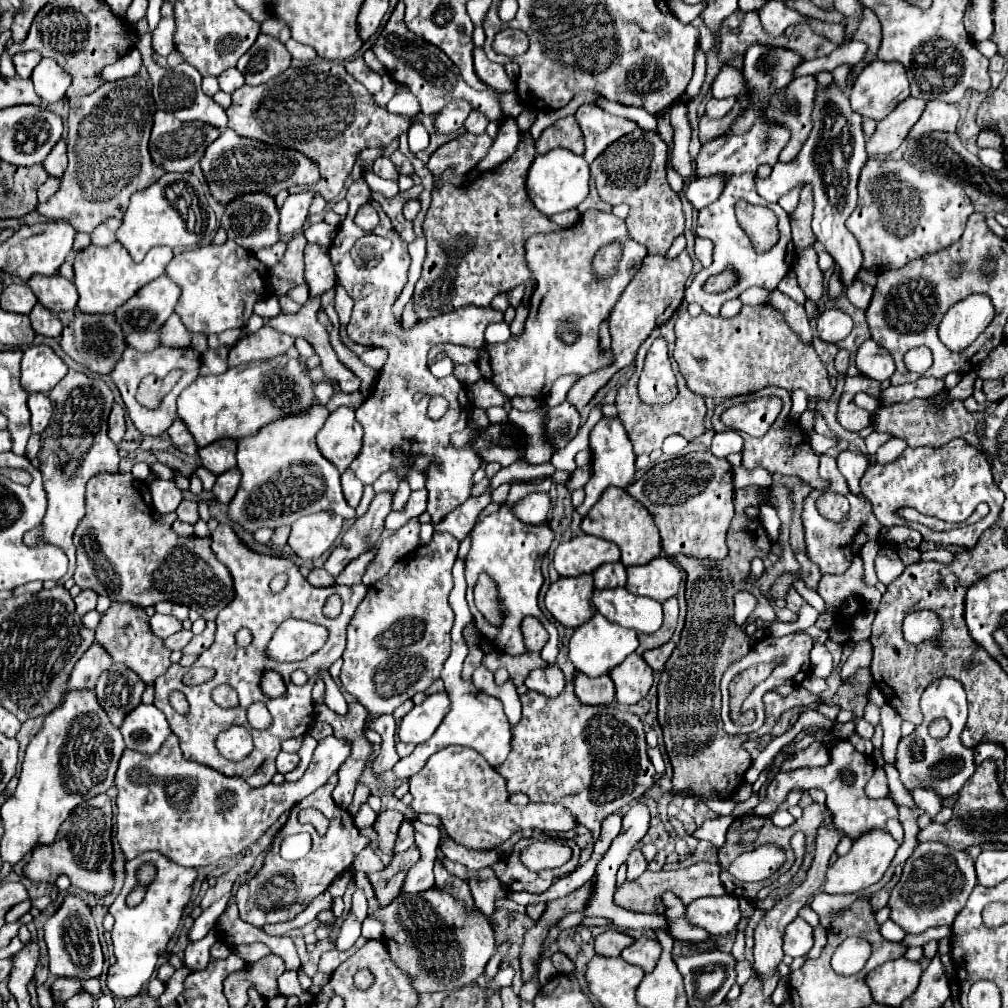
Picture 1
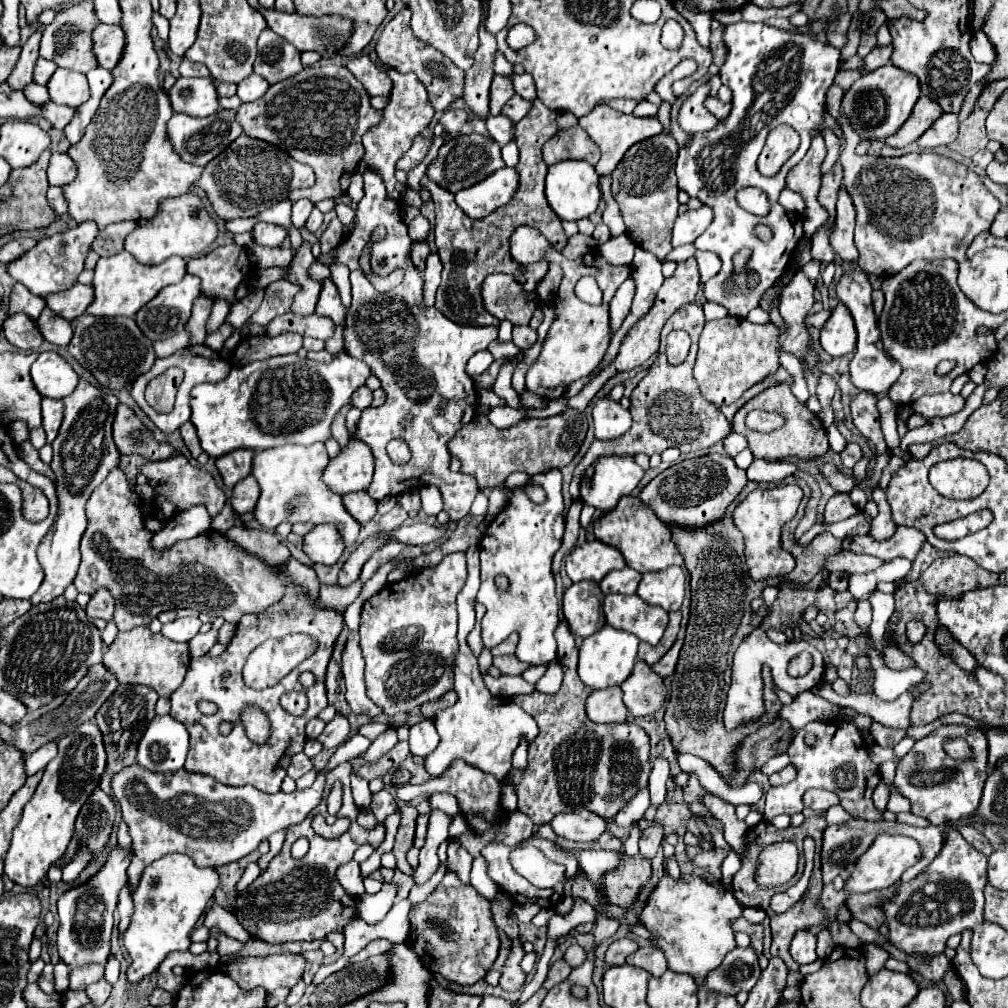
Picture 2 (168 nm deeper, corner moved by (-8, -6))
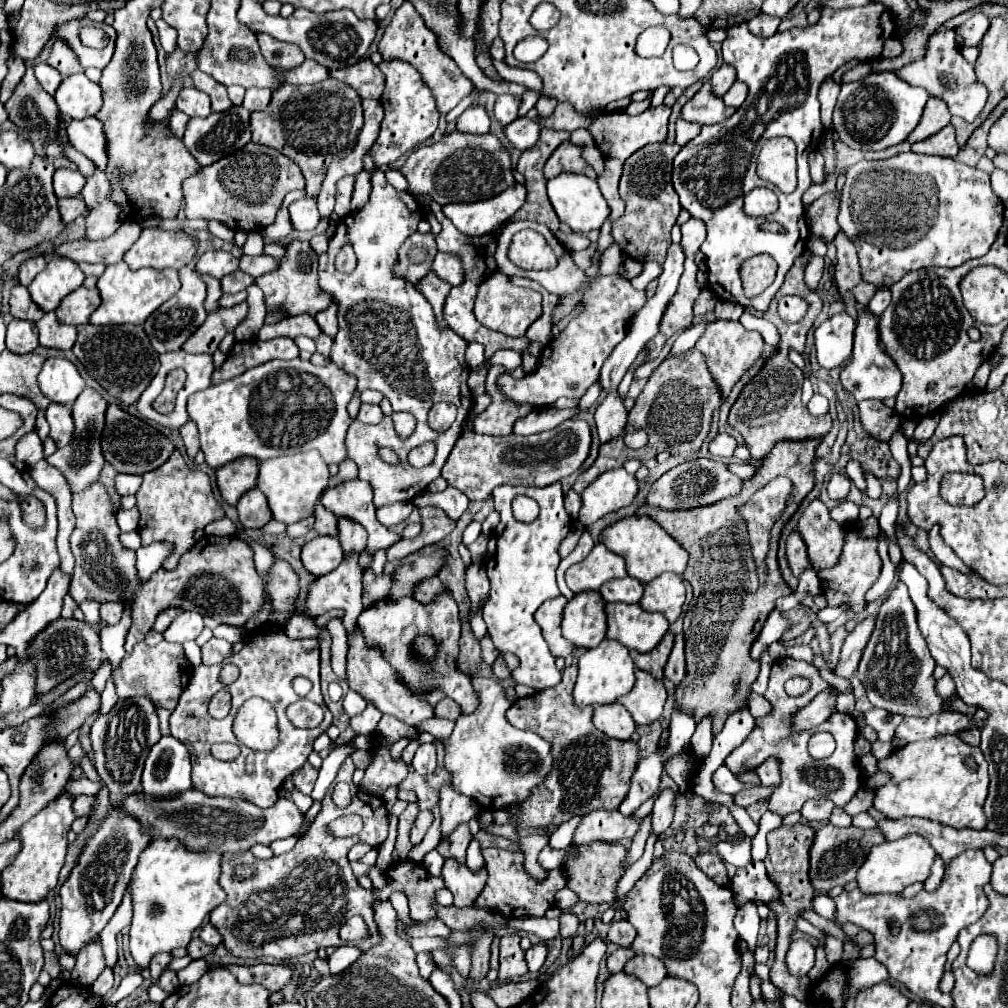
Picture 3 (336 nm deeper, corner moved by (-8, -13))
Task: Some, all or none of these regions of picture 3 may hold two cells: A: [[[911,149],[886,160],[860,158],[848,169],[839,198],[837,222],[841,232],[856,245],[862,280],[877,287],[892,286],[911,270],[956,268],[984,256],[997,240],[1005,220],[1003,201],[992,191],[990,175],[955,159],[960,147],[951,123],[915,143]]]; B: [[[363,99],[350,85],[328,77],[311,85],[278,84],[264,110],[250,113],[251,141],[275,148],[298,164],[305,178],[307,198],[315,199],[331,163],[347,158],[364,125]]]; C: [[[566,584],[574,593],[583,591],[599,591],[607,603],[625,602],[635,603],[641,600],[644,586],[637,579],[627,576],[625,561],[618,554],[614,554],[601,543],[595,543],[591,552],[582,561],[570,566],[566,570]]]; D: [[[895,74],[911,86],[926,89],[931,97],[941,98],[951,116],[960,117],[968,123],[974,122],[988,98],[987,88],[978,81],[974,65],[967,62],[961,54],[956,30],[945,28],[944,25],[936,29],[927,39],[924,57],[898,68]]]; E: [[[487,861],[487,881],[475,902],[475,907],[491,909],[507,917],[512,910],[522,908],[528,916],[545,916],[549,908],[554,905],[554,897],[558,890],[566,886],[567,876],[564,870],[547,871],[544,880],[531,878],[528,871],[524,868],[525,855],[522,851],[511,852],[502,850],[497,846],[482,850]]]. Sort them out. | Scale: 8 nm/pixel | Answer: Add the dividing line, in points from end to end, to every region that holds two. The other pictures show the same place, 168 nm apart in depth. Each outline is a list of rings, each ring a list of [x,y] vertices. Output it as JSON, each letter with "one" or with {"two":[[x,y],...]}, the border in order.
{"A":{"two":[[911,151],[948,156],[954,159]]},"B":"one","C":{"two":[[627,576],[609,579],[599,590]]},"D":"one","E":"one"}

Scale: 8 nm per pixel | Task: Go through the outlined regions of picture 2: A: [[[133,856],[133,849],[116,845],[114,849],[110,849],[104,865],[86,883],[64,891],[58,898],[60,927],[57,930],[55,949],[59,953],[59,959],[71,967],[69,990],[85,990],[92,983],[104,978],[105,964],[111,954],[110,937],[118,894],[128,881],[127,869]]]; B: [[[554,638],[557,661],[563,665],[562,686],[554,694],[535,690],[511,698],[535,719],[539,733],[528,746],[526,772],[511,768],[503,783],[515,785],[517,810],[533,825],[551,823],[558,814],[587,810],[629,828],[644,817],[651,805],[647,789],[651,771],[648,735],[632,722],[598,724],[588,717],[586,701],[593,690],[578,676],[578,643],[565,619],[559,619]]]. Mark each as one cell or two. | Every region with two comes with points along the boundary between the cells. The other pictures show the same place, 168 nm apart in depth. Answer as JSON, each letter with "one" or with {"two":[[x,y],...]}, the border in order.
{"A":{"two":[[104,964],[99,962],[81,963],[71,968]]},"B":{"two":[[646,788],[642,787],[613,818]]}}

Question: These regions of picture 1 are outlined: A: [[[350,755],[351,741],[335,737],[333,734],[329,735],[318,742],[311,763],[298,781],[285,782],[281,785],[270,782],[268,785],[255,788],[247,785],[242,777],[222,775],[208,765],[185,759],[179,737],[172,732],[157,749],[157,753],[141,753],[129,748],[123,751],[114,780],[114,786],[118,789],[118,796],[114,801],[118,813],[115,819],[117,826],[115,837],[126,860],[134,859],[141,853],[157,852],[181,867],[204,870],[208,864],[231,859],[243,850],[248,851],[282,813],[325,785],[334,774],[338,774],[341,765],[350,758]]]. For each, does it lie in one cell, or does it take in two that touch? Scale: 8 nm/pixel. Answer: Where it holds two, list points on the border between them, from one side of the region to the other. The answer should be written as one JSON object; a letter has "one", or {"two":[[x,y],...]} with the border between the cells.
{"A":"one"}

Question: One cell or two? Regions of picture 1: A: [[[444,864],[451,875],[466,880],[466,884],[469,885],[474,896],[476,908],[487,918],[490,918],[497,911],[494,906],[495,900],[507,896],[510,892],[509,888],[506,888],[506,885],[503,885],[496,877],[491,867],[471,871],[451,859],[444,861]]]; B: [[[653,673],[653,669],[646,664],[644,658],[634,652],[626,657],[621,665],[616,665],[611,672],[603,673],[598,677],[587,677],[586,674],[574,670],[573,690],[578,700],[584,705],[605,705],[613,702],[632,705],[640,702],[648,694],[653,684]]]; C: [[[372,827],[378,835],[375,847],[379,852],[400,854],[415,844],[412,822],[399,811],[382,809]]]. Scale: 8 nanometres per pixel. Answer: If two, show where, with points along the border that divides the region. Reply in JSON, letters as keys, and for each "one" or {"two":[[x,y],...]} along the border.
{"A":"one","B":{"two":[[609,673],[614,685],[615,701]]},"C":{"two":[[404,818],[399,824],[393,849],[390,851]]}}

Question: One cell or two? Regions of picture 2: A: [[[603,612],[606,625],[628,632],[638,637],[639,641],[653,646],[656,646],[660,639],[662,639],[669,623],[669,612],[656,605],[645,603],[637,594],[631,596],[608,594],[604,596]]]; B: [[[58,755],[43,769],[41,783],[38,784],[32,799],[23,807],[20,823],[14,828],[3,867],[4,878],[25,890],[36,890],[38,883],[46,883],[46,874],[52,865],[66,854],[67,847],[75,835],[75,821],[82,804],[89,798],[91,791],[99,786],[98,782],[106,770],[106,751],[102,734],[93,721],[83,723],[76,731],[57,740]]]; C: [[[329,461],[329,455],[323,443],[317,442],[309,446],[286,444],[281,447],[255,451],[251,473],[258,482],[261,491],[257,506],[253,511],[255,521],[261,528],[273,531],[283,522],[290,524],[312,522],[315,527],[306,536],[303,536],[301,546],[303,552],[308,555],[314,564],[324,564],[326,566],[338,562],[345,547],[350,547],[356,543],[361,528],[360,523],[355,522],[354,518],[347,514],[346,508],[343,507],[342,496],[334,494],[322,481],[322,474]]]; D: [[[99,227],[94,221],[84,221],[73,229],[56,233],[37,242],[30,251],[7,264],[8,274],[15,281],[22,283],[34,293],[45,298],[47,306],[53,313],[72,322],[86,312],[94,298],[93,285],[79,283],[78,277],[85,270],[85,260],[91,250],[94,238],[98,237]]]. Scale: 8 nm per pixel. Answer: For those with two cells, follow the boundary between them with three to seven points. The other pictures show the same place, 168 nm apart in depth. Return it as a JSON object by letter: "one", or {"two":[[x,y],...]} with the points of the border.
{"A":"one","B":"one","C":{"two":[[315,524],[333,524],[342,537],[345,546]]},"D":{"two":[[78,283],[75,282],[63,291],[53,292],[44,297]]}}

